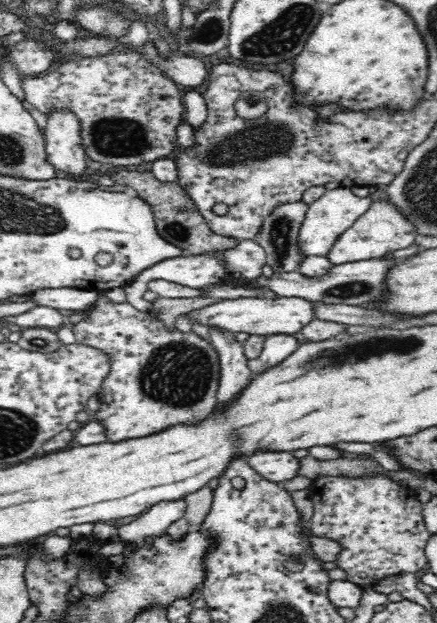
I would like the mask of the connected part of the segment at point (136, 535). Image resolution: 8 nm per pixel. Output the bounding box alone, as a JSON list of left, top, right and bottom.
[118,499,186,541]

